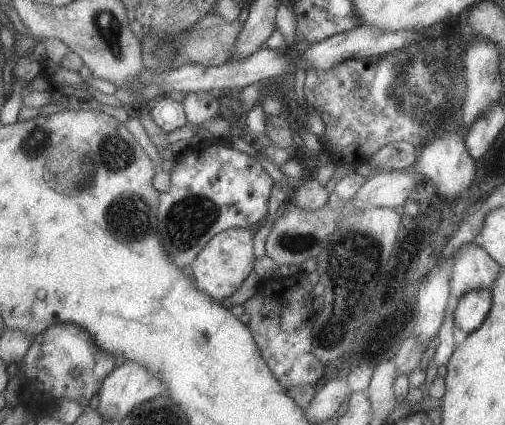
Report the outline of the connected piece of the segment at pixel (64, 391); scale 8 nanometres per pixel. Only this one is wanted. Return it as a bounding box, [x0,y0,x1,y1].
[22,323,115,408]

